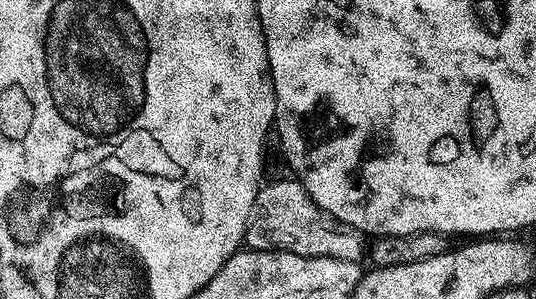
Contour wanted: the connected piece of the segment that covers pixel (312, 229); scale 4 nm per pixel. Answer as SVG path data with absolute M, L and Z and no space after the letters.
M288 180L273 181L270 185L268 182L258 189L253 213L245 228L244 244L251 249L278 249L304 257L360 262L367 253L366 234L320 209L300 181Z

